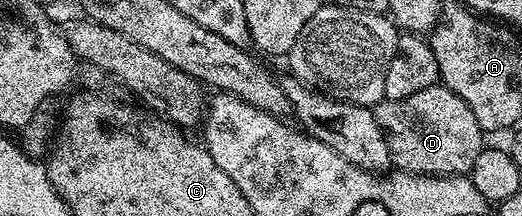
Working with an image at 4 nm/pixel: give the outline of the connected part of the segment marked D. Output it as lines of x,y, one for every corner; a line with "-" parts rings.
441,83
421,89
410,97
383,100
373,110
389,145
392,164
400,171
413,172
415,175
467,175
484,149
485,133
477,124
473,111

